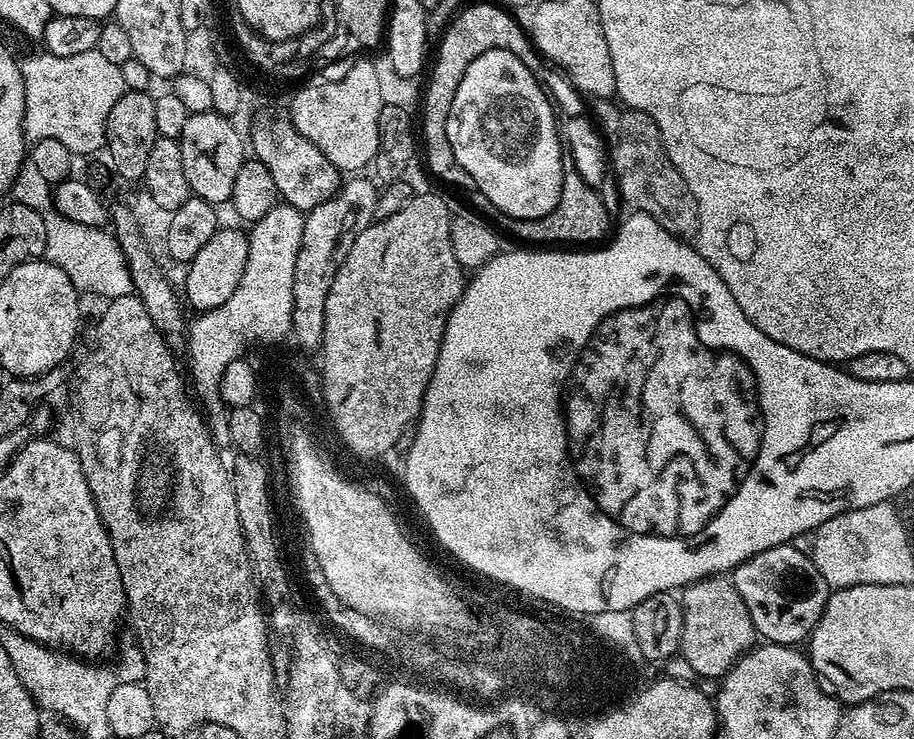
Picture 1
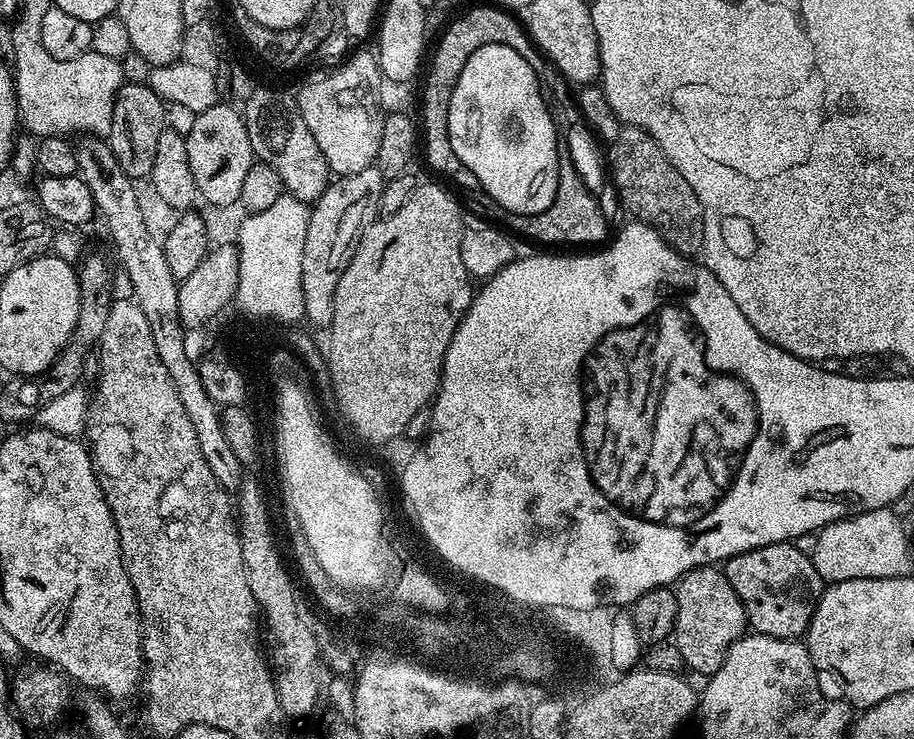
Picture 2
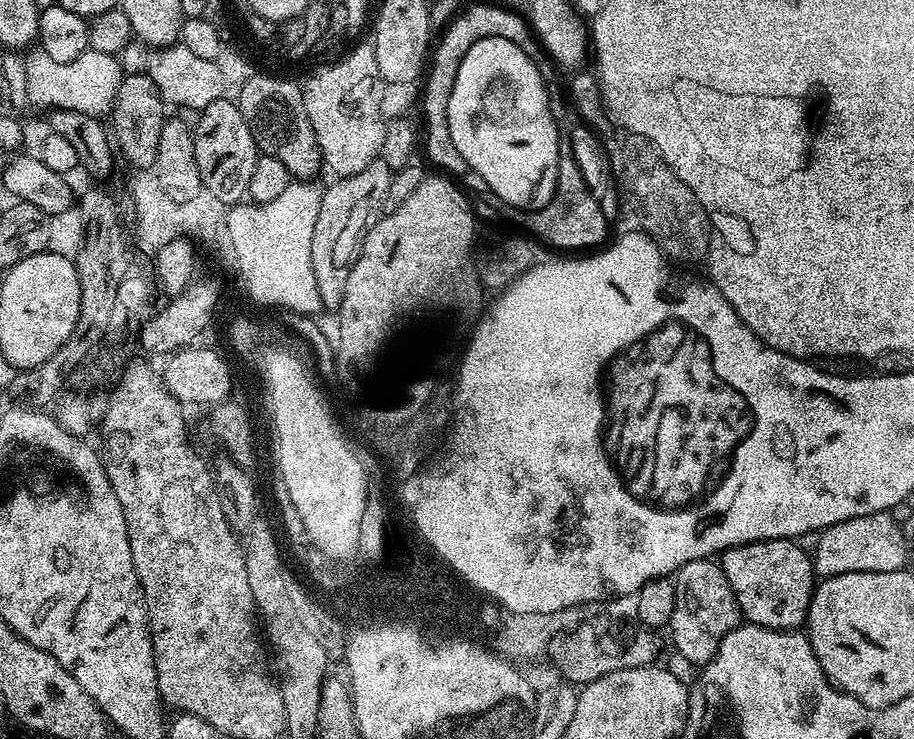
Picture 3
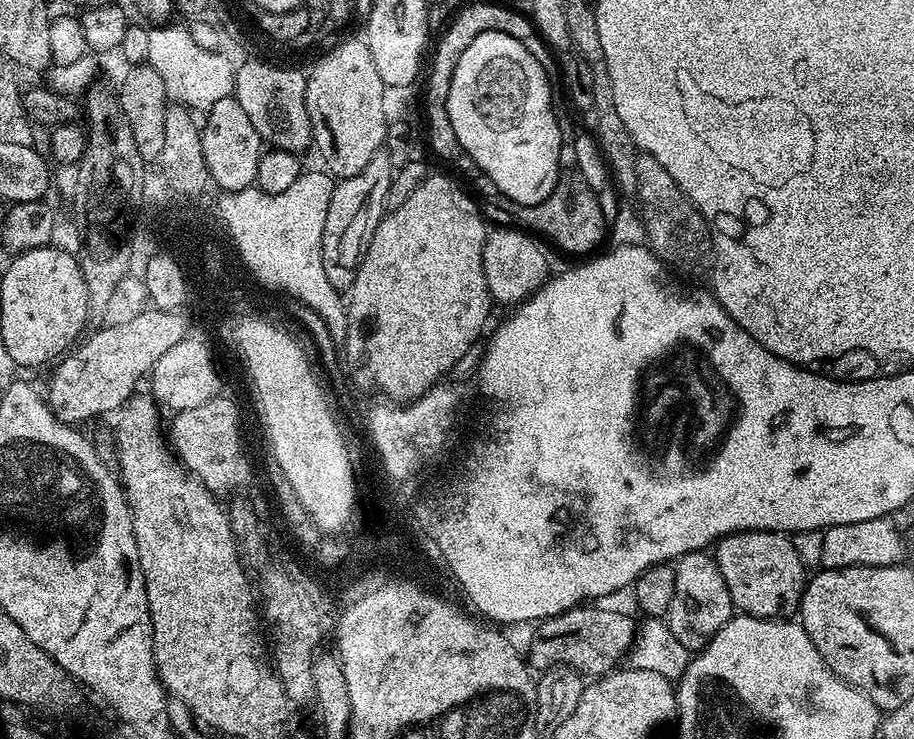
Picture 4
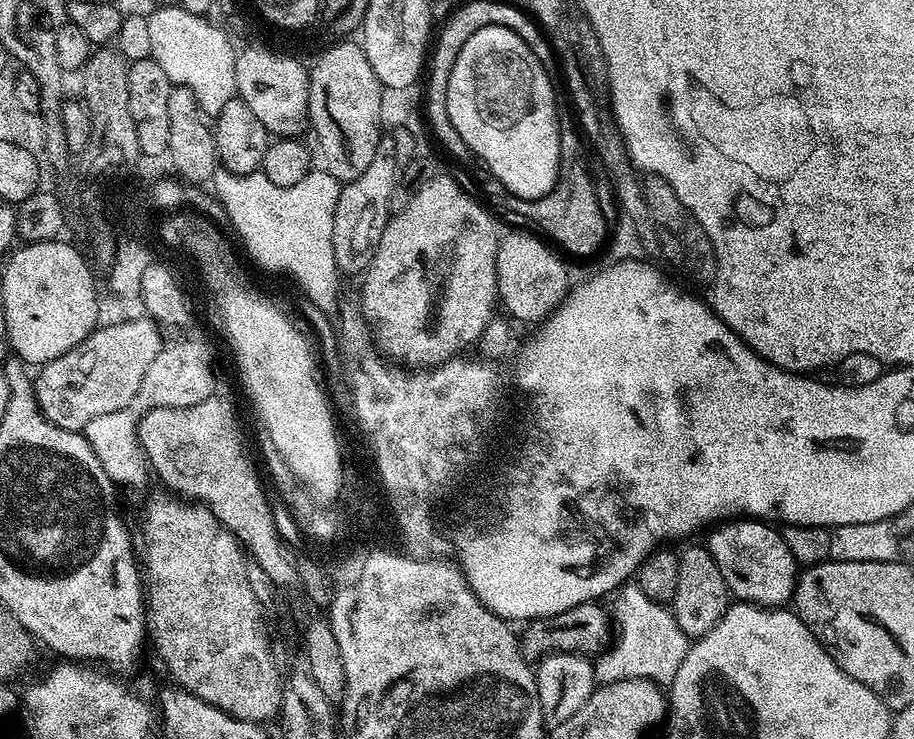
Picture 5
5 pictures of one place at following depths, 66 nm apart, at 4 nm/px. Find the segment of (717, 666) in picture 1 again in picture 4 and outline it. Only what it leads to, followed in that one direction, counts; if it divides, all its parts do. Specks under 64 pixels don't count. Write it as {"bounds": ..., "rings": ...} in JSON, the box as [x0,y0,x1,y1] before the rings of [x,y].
{"bounds":[666,551,734,650],"rings":[[[707,551],[687,552],[675,561],[674,567],[674,598],[670,602],[666,623],[670,634],[674,634],[682,646],[689,650],[699,650],[707,646],[713,633],[722,630],[722,626],[726,626],[726,622],[732,619],[734,609],[730,590],[726,590],[722,570],[718,570],[715,559]]]}

